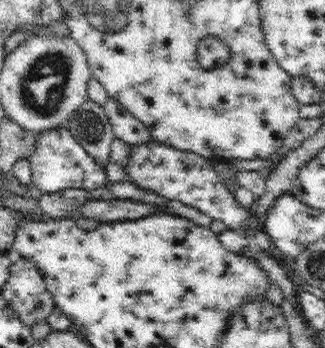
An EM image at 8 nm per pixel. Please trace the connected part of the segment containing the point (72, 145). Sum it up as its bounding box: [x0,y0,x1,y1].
[29,125,108,193]

